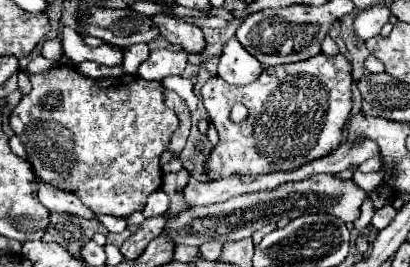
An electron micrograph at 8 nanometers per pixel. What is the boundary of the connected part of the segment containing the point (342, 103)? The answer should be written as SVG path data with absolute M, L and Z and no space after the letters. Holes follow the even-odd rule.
M320 52L318 56L312 56L312 60L302 60L296 64L282 64L276 68L264 68L262 76L248 86L226 84L220 76L210 78L200 90L208 116L220 136L218 144L214 146L208 158L210 178L222 178L230 174L256 176L256 174L276 172L276 170L292 170L336 150L338 144L342 142L342 130L352 108L352 100L350 100L352 74L350 72L352 72L352 66L346 56L342 54L326 56ZM236 102L242 102L250 110L248 118L242 124L234 124L228 118L228 112Z

